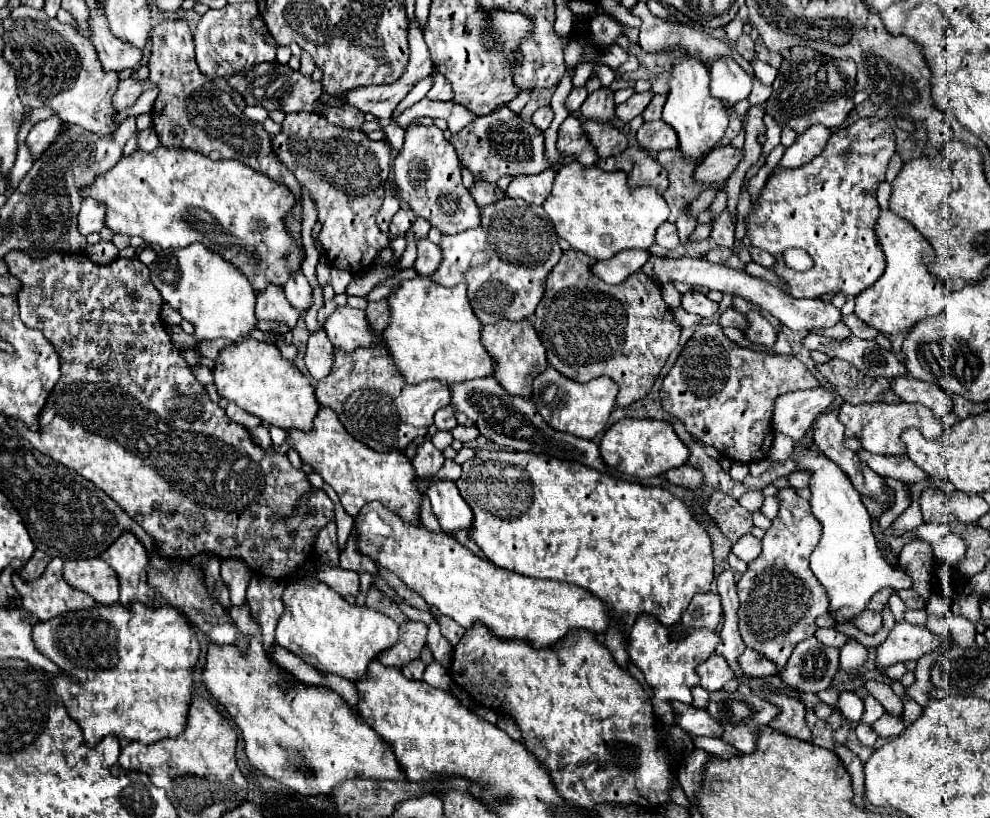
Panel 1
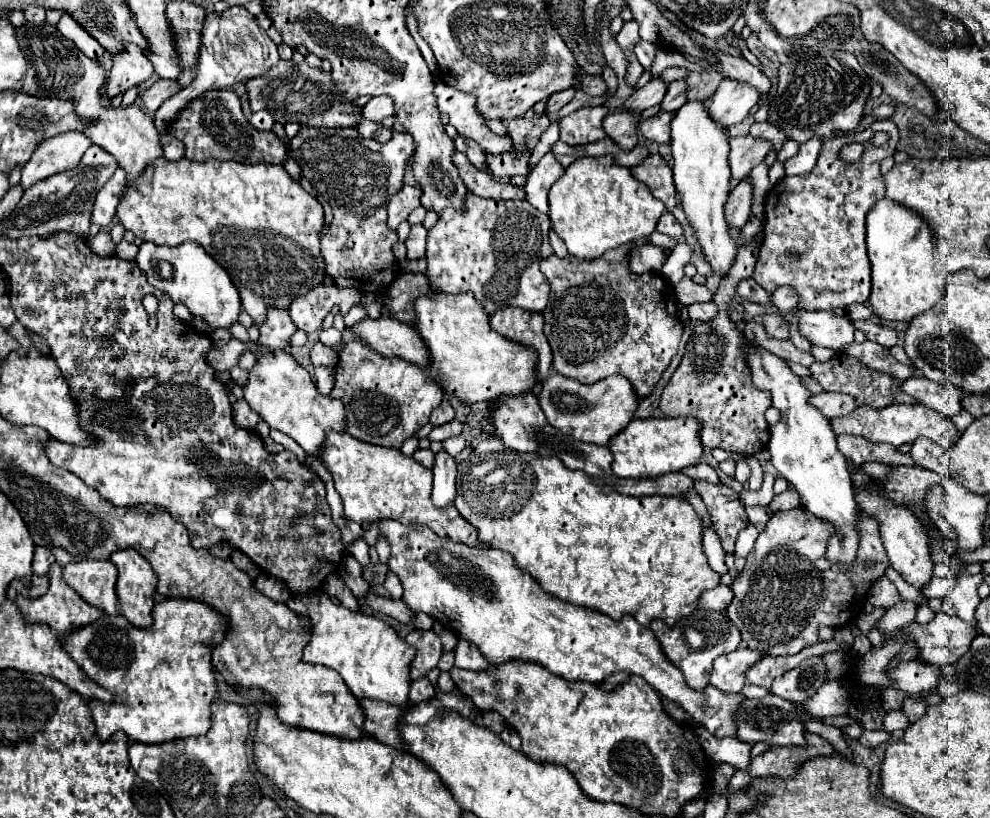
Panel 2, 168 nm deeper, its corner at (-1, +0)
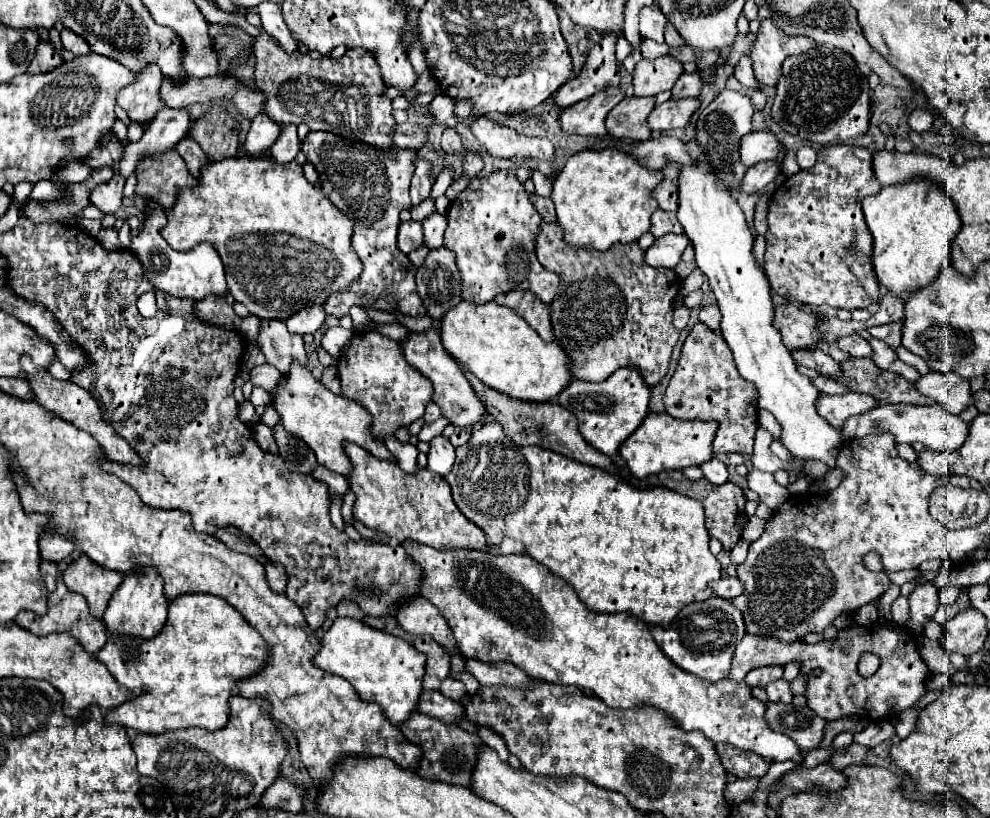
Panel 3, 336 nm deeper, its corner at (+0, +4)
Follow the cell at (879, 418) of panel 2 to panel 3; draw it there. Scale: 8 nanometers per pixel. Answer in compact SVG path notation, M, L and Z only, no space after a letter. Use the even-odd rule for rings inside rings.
M876 405L870 411L862 415L852 415L842 425L842 435L846 439L862 439L870 433L892 433L896 443L922 443L924 447L930 447L934 451L956 451L962 447L968 425L958 417L948 413L946 409L936 405Z

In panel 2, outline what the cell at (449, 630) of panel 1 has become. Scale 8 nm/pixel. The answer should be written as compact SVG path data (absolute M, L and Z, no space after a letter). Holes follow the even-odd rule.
M461 639L455 647L455 667L469 671L485 671L489 669L489 663L483 659L483 655L479 655L479 649L473 643Z

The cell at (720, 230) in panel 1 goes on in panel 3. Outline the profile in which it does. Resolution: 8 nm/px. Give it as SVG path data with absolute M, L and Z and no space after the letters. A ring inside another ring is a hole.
M774 161L758 163L758 165L754 165L754 167L750 167L746 171L746 175L742 179L742 185L740 185L740 191L748 193L748 195L754 195L762 187L766 187L768 183L772 183L778 173L780 173L780 167Z

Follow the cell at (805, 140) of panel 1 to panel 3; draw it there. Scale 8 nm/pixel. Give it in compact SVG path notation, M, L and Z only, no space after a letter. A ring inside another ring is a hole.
M804 145L798 149L798 165L800 169L810 169L816 163L816 149L810 145Z

